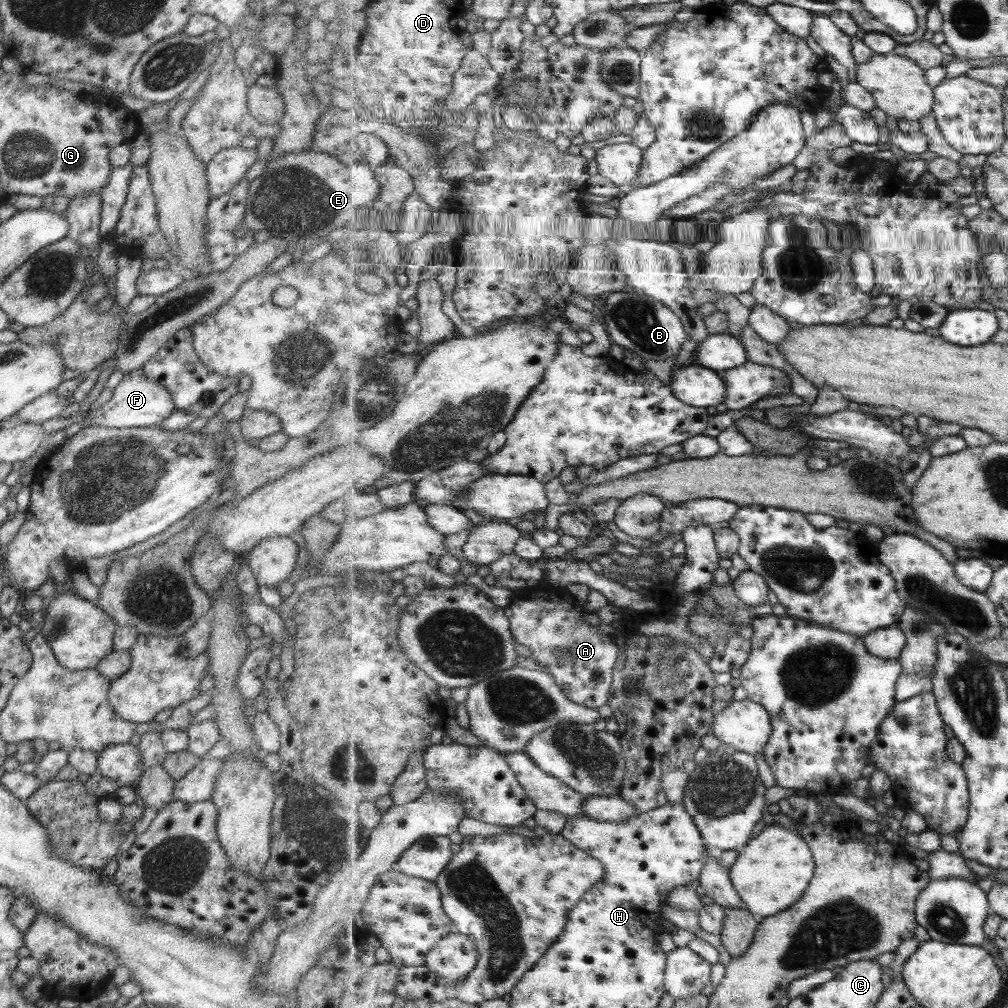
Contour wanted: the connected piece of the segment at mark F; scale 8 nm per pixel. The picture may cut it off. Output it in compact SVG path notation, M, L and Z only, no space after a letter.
M143 369L130 370L124 373L112 390L112 396L98 409L86 412L84 421L64 428L66 440L79 429L89 426L107 428L155 427L161 425L175 411L169 391L156 380L148 379Z

